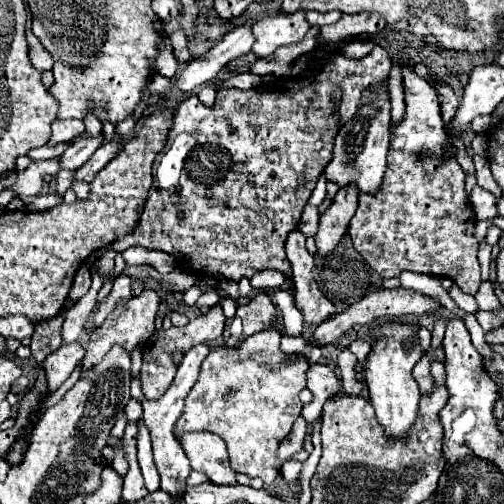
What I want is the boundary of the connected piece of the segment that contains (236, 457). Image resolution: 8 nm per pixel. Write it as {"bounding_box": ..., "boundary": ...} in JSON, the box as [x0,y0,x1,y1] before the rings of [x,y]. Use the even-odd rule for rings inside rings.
{"bounding_box":[176,321,310,487],"boundary":[[[274,321],[270,327],[250,335],[240,347],[228,347],[228,345],[214,347],[208,353],[208,357],[202,361],[200,377],[192,387],[192,391],[188,393],[184,411],[176,421],[178,435],[186,431],[216,433],[226,443],[230,455],[230,467],[248,477],[260,477],[266,487],[280,473],[280,459],[276,451],[278,445],[284,441],[284,437],[290,433],[294,421],[300,417],[302,401],[298,399],[298,395],[306,387],[306,371],[310,367],[310,363],[306,363],[306,357],[302,355],[282,353],[280,337],[282,337],[282,329],[278,327],[278,321]]]}

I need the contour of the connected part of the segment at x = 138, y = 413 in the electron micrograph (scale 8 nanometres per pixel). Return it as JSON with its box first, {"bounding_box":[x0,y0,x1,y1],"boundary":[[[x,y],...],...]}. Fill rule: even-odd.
{"bounding_box":[124,399,142,421],"boundary":[[[130,399],[124,407],[126,415],[128,415],[128,421],[138,421],[142,417],[142,403],[138,403],[136,399]]]}

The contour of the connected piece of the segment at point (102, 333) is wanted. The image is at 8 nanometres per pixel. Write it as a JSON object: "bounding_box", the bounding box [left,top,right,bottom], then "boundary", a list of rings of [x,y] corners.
{"bounding_box":[82,289,160,371],"boundary":[[[144,289],[140,295],[134,295],[128,301],[116,303],[114,311],[106,317],[106,321],[98,329],[92,331],[92,337],[88,341],[88,349],[84,355],[84,363],[82,363],[82,371],[88,371],[96,363],[100,363],[112,345],[126,347],[128,351],[136,349],[138,345],[144,345],[150,339],[150,335],[154,333],[154,317],[158,311],[158,303],[160,303],[160,297],[154,289]]]}

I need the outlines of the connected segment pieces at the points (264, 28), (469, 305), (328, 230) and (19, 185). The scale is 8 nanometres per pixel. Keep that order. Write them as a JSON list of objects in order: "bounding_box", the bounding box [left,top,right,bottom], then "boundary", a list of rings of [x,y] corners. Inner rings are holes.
[{"bounding_box":[252,11,310,57],"boundary":[[[306,11],[296,13],[278,13],[272,17],[264,17],[254,23],[256,43],[252,47],[256,57],[268,57],[274,49],[290,43],[302,41],[310,23],[306,21]]]},{"bounding_box":[450,285,478,313],"boundary":[[[452,285],[452,289],[450,289],[450,297],[452,297],[452,299],[458,303],[458,307],[464,309],[466,313],[476,313],[476,311],[478,311],[476,299],[474,299],[472,295],[466,295],[466,293],[458,291],[458,287],[454,287],[454,285]]]},{"bounding_box":[316,183,358,255],"boundary":[[[350,183],[346,187],[340,187],[328,211],[320,215],[320,227],[316,235],[316,247],[320,255],[328,255],[338,245],[338,241],[348,229],[352,215],[356,213],[356,205],[358,205],[356,185]]]},{"bounding_box":[10,161,54,197],"boundary":[[[36,161],[24,171],[24,179],[16,179],[16,183],[10,187],[16,197],[34,197],[42,193],[44,175],[54,173],[54,161]]]}]

